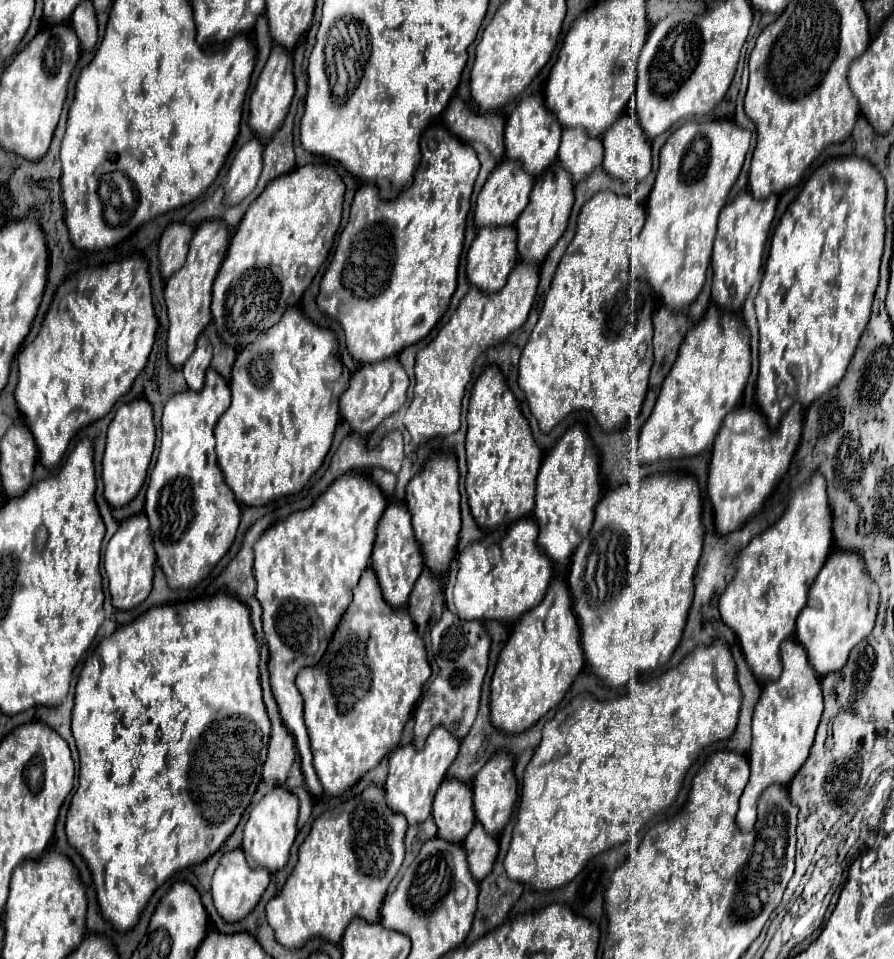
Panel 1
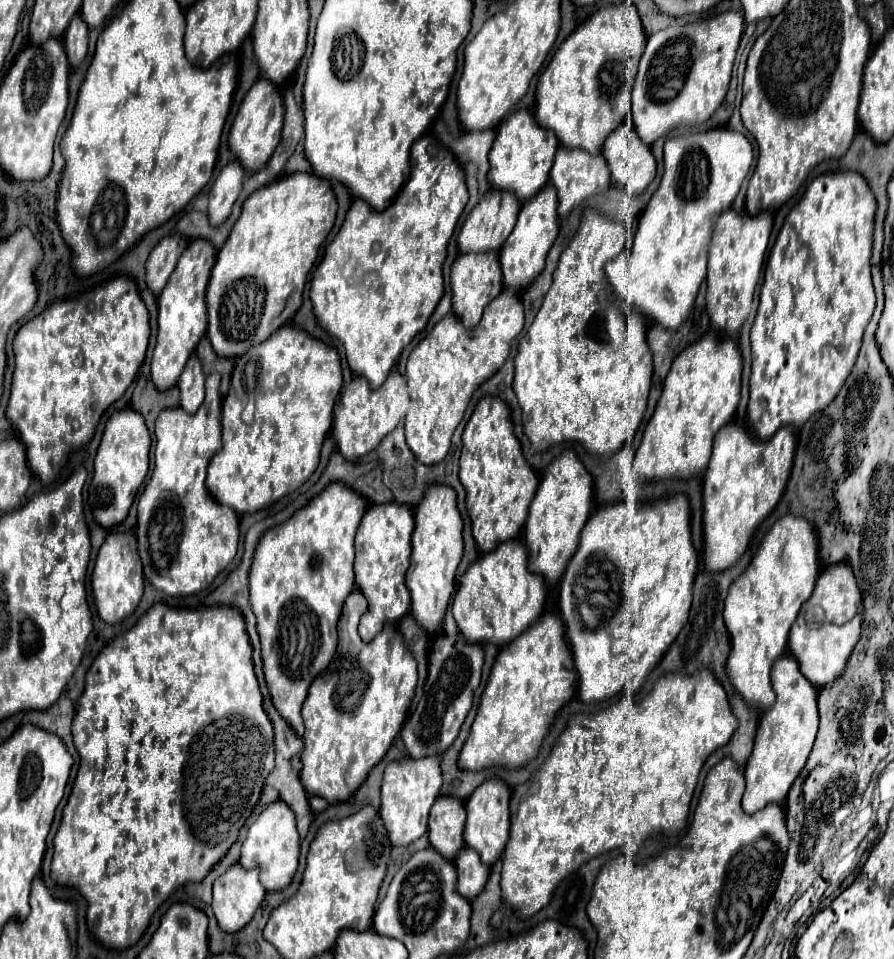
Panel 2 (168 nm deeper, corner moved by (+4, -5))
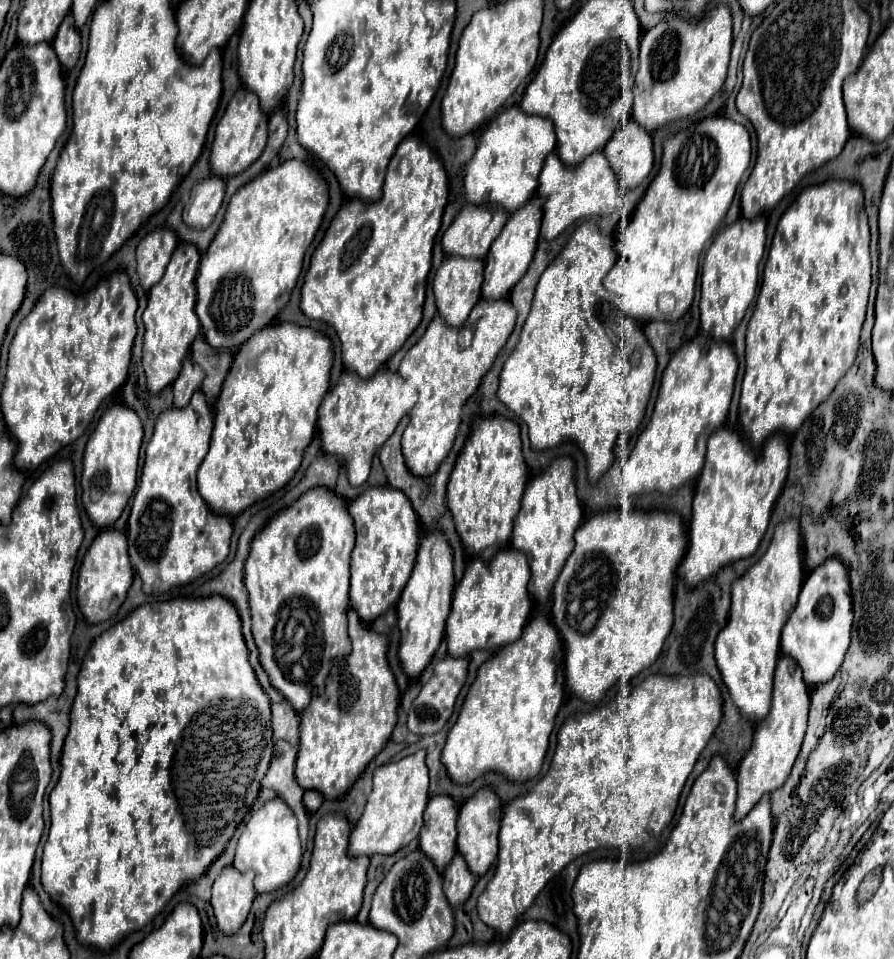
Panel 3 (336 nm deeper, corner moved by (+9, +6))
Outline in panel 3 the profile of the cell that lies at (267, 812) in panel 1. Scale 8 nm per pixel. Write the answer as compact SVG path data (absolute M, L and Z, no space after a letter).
M274 797L266 801L258 811L254 811L248 819L248 823L242 829L242 835L236 845L236 857L234 857L234 867L240 869L242 873L254 871L254 889L258 893L268 893L274 889L284 887L288 881L294 879L298 867L302 861L302 845L298 837L298 823L288 809L288 805L280 799Z

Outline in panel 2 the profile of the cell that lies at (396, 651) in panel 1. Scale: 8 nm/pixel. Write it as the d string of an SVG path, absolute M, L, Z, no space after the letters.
M353 590L345 602L341 620L339 620L339 646L337 654L331 660L329 668L313 680L309 688L309 696L303 704L303 720L305 720L305 748L301 752L301 782L311 796L321 796L329 804L345 802L367 778L369 770L385 756L393 738L399 734L403 720L407 716L411 698L415 694L417 684L417 664L413 656L407 652L403 636L397 628L385 626L377 638L367 644L357 634L359 618L367 610L367 600L361 592Z

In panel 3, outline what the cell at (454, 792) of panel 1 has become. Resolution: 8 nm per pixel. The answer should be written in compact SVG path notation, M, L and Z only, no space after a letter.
M450 795L430 797L420 831L420 849L436 861L438 869L444 869L448 857L456 853L456 819L458 807Z

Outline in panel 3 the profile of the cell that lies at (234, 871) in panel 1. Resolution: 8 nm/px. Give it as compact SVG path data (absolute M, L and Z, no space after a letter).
M228 865L222 869L212 885L212 909L222 933L236 933L252 907L256 889L252 885L252 873L240 873L236 867Z

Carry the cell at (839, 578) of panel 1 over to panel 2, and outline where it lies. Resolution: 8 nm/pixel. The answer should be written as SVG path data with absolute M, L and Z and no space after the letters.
M849 564L827 566L817 578L811 598L803 604L789 632L789 652L797 658L801 672L815 686L823 688L835 682L847 668L849 656L859 640L863 620L861 592Z

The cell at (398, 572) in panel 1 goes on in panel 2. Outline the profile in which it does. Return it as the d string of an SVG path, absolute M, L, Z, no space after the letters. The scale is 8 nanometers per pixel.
M397 502L371 504L361 518L355 536L355 586L369 604L359 622L359 636L365 640L373 640L385 624L397 624L409 612L411 594L405 586L405 572L409 568L413 528L413 510Z

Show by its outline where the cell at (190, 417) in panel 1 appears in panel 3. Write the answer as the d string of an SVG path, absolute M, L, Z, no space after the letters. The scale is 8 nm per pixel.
M198 389L192 395L188 407L166 409L160 413L158 421L154 423L154 435L146 449L140 485L134 495L132 511L128 519L128 553L132 559L132 567L142 577L146 593L164 593L170 587L192 583L194 579L202 577L204 573L208 573L212 567L216 567L228 557L232 521L228 515L212 513L196 489L196 471L208 451L212 425L214 425L214 415L206 403L202 389Z

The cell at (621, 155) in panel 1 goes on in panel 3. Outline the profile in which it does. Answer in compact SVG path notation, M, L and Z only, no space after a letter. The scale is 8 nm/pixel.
M628 119L606 143L604 155L610 161L614 173L620 177L622 185L626 189L634 189L648 177L654 165L652 137L632 119Z

